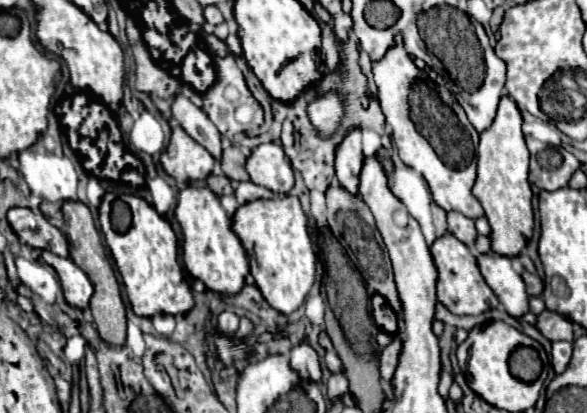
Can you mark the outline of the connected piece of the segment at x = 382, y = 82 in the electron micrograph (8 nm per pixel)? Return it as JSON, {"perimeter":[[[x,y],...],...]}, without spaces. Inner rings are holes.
{"perimeter":[[[394,37],[394,45],[384,53],[382,59],[372,61],[372,73],[374,73],[374,83],[378,87],[378,101],[380,101],[384,117],[386,117],[386,125],[392,131],[392,141],[398,147],[400,159],[408,167],[412,167],[412,169],[416,169],[416,171],[420,171],[424,175],[424,179],[426,179],[426,183],[430,187],[434,203],[440,205],[444,211],[460,211],[460,213],[464,213],[470,219],[482,217],[484,209],[478,203],[478,199],[472,195],[472,185],[474,185],[474,179],[476,179],[476,165],[474,165],[474,161],[466,169],[462,169],[462,171],[446,167],[438,159],[434,149],[430,147],[430,143],[416,131],[414,123],[408,117],[408,91],[412,87],[412,81],[422,77],[422,71],[414,65],[412,57],[404,51],[404,45],[402,45],[400,37]]]}

